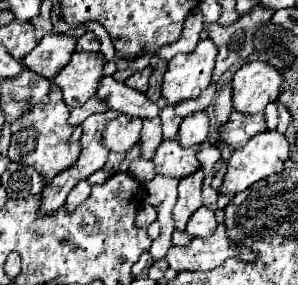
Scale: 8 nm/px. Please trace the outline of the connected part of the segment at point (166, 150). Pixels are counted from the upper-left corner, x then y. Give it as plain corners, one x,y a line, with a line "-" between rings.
176,139
162,141
152,159
156,165
156,173
166,177
176,177
176,179
196,173
200,169
200,161
196,159
198,149
200,147
196,145
190,149
182,149

